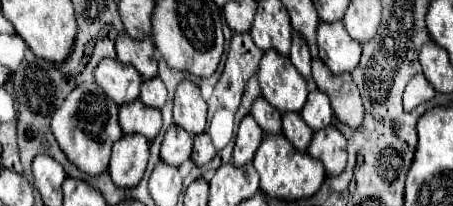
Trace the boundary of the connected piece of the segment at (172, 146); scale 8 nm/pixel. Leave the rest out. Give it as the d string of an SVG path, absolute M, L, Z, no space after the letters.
M173 125L167 129L163 139L161 161L173 167L179 167L191 157L191 147L193 147L193 137L185 129Z

